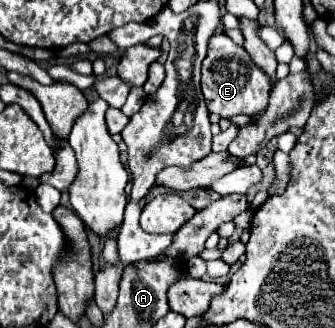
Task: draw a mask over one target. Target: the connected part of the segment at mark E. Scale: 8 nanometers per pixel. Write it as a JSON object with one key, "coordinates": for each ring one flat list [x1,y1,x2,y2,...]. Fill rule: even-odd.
{"coordinates":[[223,32,213,34,209,40,209,52,203,60,201,88,209,112,221,118,233,118,237,114,259,116,269,106,269,78,251,62,245,50]]}

